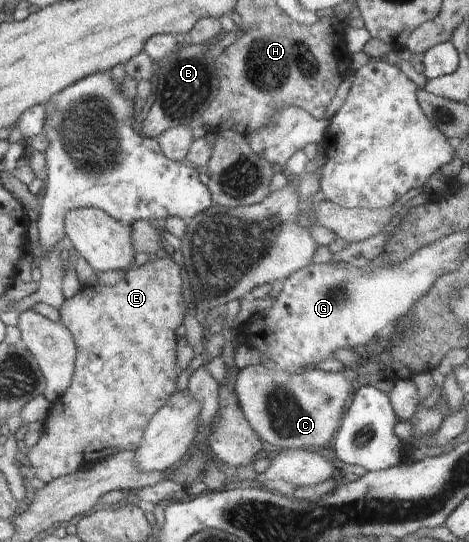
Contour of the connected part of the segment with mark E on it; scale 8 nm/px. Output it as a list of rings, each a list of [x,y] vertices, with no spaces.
[[[163,255],[151,258],[148,263],[140,267],[132,267],[124,278],[113,286],[106,286],[99,282],[92,287],[82,286],[76,295],[64,300],[64,303],[59,308],[60,322],[68,329],[76,345],[75,371],[70,387],[64,391],[64,395],[54,402],[48,410],[48,416],[43,420],[44,425],[41,427],[40,439],[29,449],[30,452],[27,456],[22,459],[31,475],[48,484],[57,478],[78,472],[85,466],[94,465],[102,458],[119,452],[136,451],[138,449],[145,433],[146,425],[152,419],[152,415],[166,405],[168,399],[177,392],[176,379],[181,370],[176,365],[178,340],[176,329],[182,324],[184,317],[188,313],[187,310],[190,309],[184,302],[186,295],[184,296],[183,288],[186,287],[184,270],[172,258]]]

